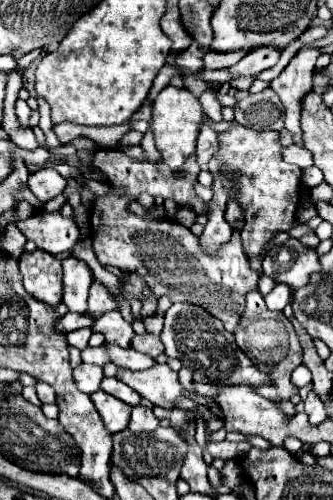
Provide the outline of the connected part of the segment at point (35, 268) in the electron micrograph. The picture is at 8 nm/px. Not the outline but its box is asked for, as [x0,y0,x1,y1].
[19,249,63,305]

